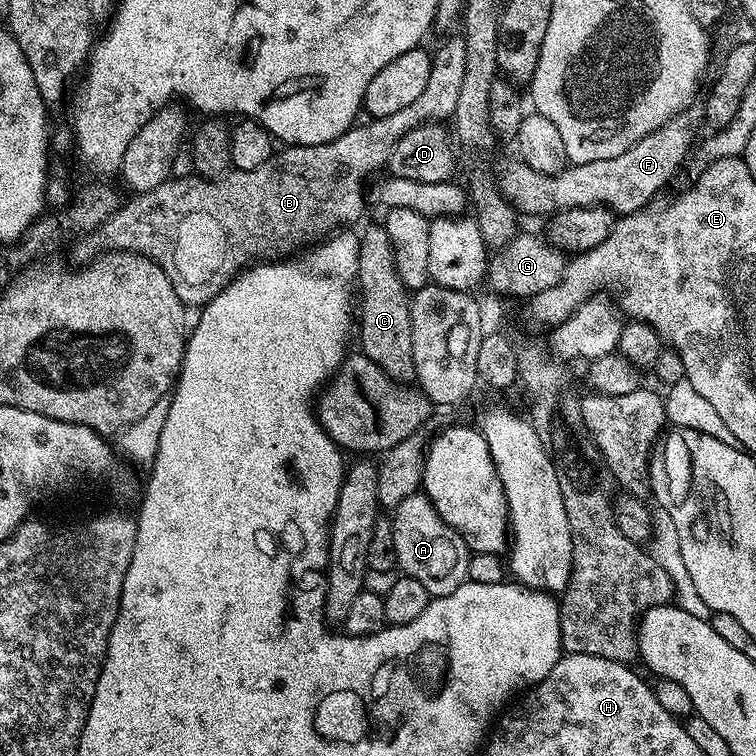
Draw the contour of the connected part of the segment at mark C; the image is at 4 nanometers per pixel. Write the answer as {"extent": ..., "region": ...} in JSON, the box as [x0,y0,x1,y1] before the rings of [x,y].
{"extent":[356,223,415,382],"region":[[[383,223],[368,224],[359,235],[356,256],[356,279],[364,287],[364,298],[358,302],[359,351],[378,362],[394,380],[408,382],[415,377],[412,306],[409,289],[405,288],[394,260],[394,246]]]}

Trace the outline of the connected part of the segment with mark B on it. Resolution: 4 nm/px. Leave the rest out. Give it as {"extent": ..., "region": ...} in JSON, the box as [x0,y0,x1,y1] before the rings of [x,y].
{"extent":[76,38,466,310],"region":[[[452,38],[449,44],[441,46],[437,52],[431,53],[432,65],[430,66],[430,82],[426,82],[426,90],[422,90],[422,95],[415,102],[410,102],[410,106],[398,110],[398,114],[388,114],[386,118],[378,118],[377,120],[369,119],[368,124],[363,122],[357,123],[339,136],[336,140],[331,140],[325,144],[305,144],[303,146],[288,146],[283,150],[277,151],[262,166],[258,166],[258,170],[229,170],[223,176],[215,178],[205,178],[198,175],[190,175],[186,178],[170,178],[166,182],[162,182],[162,186],[154,186],[154,190],[142,192],[133,195],[132,200],[125,199],[116,213],[106,222],[102,222],[102,226],[98,226],[98,230],[88,233],[79,241],[80,249],[77,250],[76,256],[80,262],[88,262],[93,258],[105,252],[137,252],[143,256],[149,256],[155,264],[162,266],[162,270],[166,270],[166,278],[170,278],[170,282],[174,286],[174,294],[178,294],[178,298],[189,309],[199,310],[205,304],[217,296],[231,280],[235,280],[245,268],[249,267],[253,262],[263,261],[265,258],[284,258],[289,254],[295,253],[303,240],[319,241],[321,238],[327,237],[329,234],[335,233],[337,230],[343,229],[345,226],[352,226],[352,223],[359,218],[364,212],[364,200],[366,204],[366,184],[364,188],[364,180],[371,181],[373,179],[372,172],[379,173],[381,169],[387,165],[392,151],[400,139],[406,134],[410,134],[410,130],[414,130],[419,124],[427,124],[429,122],[448,122],[456,115],[456,107],[458,106],[458,98],[462,91],[462,82],[466,82],[466,42],[462,38]]]}

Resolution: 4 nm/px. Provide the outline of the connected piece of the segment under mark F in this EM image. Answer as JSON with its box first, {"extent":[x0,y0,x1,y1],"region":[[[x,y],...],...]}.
{"extent":[503,106,705,216],"region":[[[693,106],[658,126],[658,130],[646,134],[646,138],[634,142],[634,146],[618,154],[618,158],[602,158],[598,162],[572,164],[554,174],[539,173],[523,162],[508,164],[504,168],[503,187],[513,205],[521,213],[529,212],[532,216],[538,215],[539,212],[555,214],[563,212],[566,208],[597,206],[612,207],[618,214],[636,212],[657,199],[663,193],[660,191],[675,178],[676,171],[683,166],[684,159],[688,156],[688,151],[691,148],[693,151],[697,143],[696,131],[700,128],[700,120],[702,124],[705,116],[703,107]]]}

